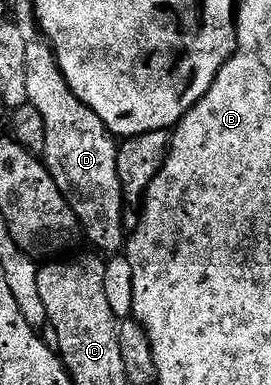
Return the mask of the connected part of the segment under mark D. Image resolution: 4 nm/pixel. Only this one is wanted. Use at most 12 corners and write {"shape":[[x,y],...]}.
{"shape":[[27,46],[45,168],[102,253],[127,243],[113,133]]}

